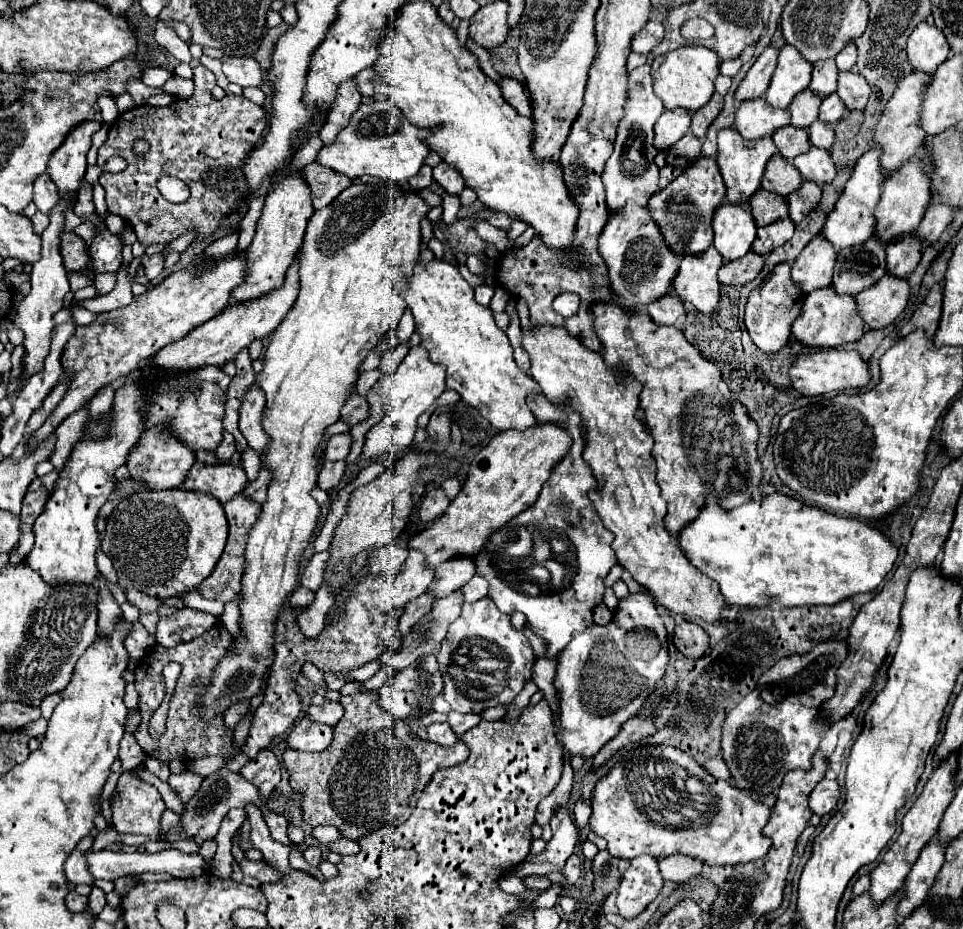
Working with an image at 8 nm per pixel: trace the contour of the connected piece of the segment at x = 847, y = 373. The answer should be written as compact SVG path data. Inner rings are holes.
M818 349L814 353L802 353L794 359L790 367L790 381L800 395L812 397L812 395L826 395L834 391L864 387L870 381L870 371L868 371L868 365L864 367L864 361L856 351Z

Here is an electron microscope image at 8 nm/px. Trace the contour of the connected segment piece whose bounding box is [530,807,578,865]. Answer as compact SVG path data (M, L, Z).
M568 807L556 809L556 813L550 821L550 827L552 827L552 833L554 833L552 841L548 841L548 847L546 847L544 853L532 855L530 861L544 859L544 861L554 863L554 865L564 865L566 859L574 853L574 847L576 847L576 841L578 841L578 827L572 821L570 809Z

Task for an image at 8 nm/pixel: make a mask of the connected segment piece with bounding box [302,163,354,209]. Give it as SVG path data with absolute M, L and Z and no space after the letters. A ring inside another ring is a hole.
M318 163L306 165L302 175L310 185L314 209L326 207L332 199L336 199L338 193L342 193L346 187L350 187L354 183L352 179L346 179L346 175L338 175L336 171L328 171L328 167L322 167Z

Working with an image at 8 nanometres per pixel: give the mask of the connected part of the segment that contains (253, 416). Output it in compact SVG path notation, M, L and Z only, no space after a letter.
M254 383L250 387L250 391L246 393L242 407L240 407L240 431L246 437L248 445L260 455L264 457L270 445L270 435L266 435L264 427L262 427L262 413L266 409L266 401L264 401L264 391Z

